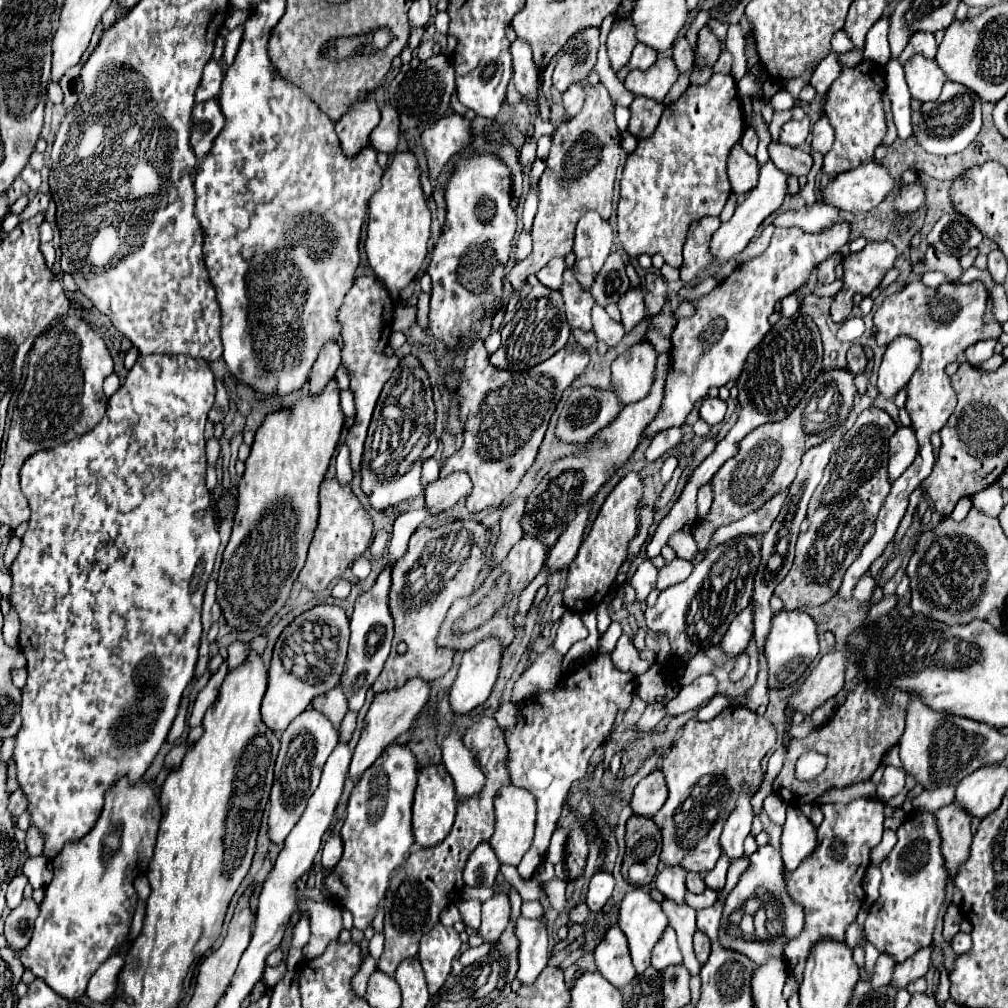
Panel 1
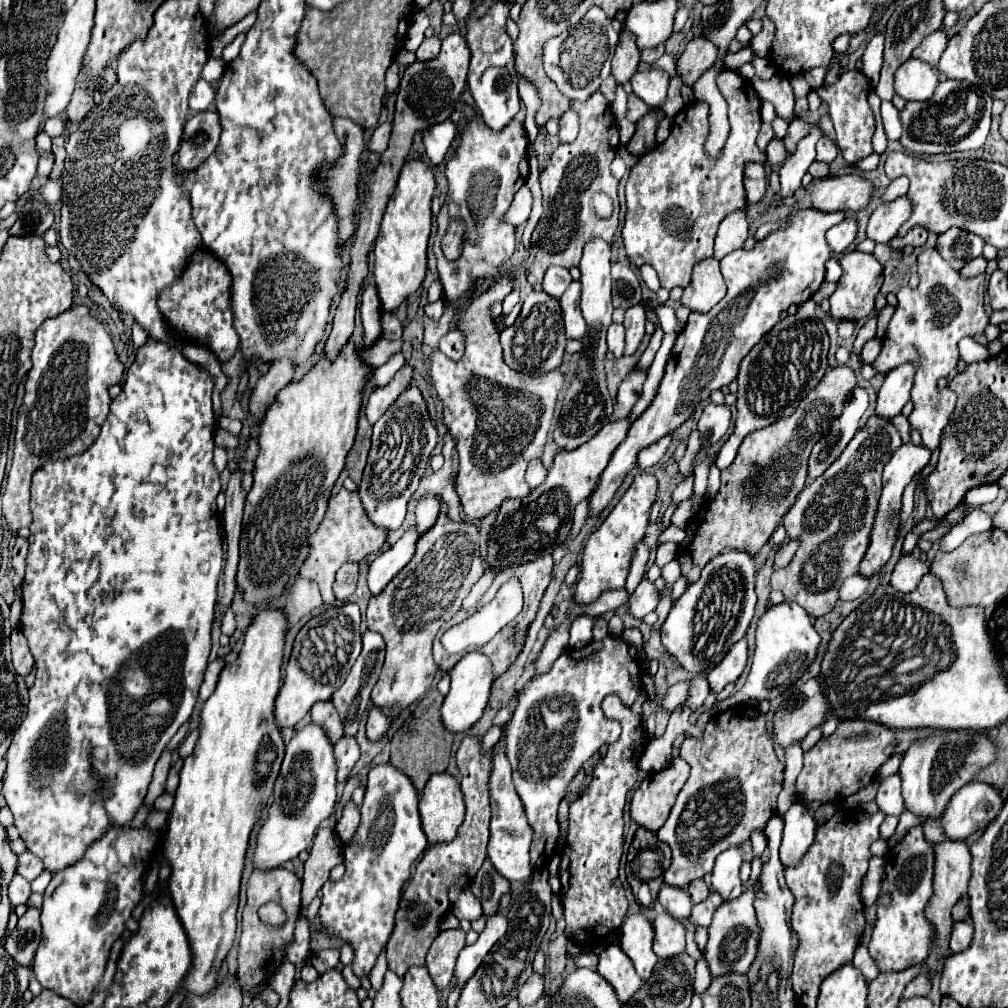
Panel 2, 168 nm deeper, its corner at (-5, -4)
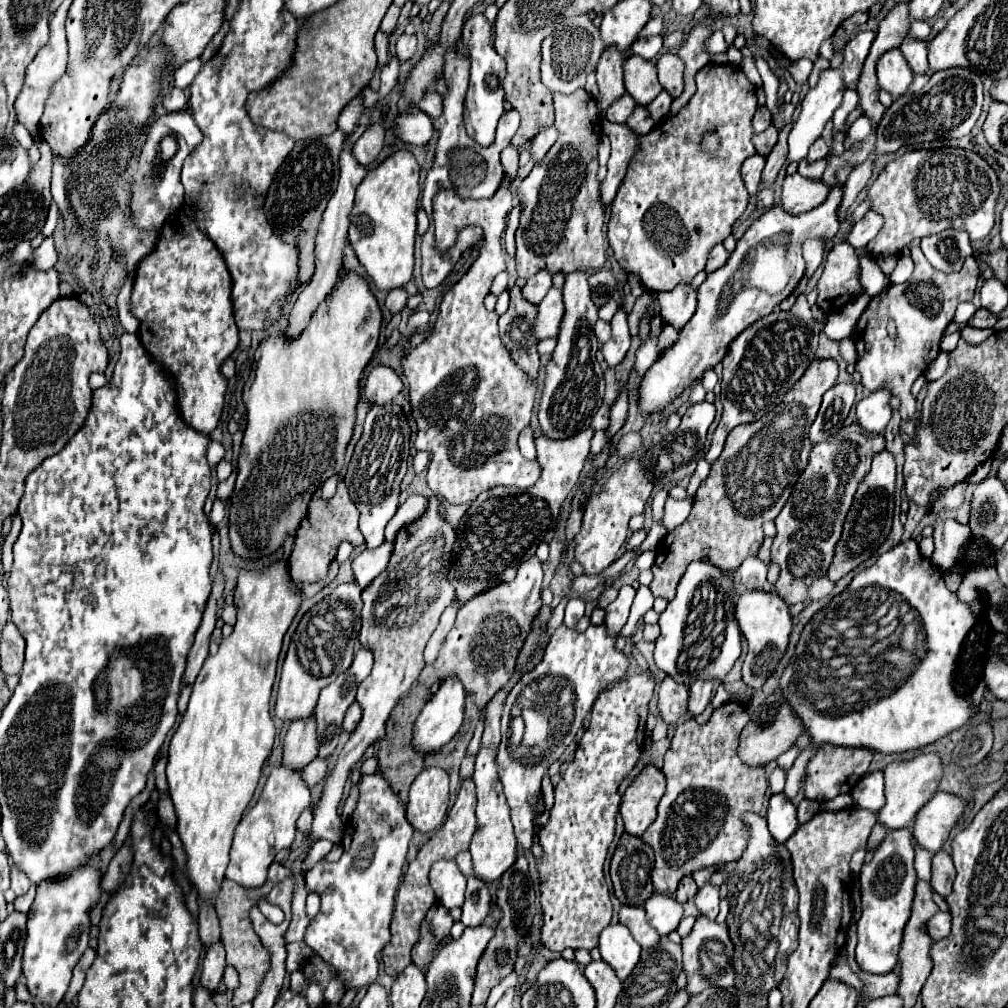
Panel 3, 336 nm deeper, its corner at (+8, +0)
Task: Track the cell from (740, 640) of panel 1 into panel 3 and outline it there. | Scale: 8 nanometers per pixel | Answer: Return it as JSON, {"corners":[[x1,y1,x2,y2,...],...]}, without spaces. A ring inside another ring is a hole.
{"corners":[[697,681,691,685,689,689,689,703,687,703,687,711,691,717,697,717,705,711,705,707,711,701,711,691,713,691,715,683,705,683,705,681]]}

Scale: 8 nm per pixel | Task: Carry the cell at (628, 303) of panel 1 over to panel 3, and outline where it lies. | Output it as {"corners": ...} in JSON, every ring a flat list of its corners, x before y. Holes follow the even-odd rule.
{"corners":[[621,309,611,319,611,331,613,331,611,341,607,341,601,347,601,353,607,361,607,365,615,367,623,361,623,357,629,351,629,345,631,345,631,335,629,335,629,329,627,329,627,315]]}

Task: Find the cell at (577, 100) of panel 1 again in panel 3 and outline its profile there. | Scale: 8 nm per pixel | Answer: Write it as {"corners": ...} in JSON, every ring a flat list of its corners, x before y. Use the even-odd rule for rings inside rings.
{"corners":[[549,127,545,131,541,131,533,141,531,141,531,159,537,163,545,157,545,153,551,149,551,145,557,141,557,129]]}

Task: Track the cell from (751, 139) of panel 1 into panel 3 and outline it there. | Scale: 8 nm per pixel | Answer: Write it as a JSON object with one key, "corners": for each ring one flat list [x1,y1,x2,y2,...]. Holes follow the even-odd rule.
{"corners":[[761,105,761,107,757,109,755,117,753,117,753,129,755,129,755,133,761,133,761,131,765,131,769,125,771,125,771,113,769,113,769,109,767,109,765,105]]}

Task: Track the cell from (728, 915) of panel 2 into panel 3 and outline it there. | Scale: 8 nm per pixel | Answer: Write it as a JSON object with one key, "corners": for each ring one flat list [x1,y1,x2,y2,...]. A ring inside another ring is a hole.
{"corners":[[697,917,693,931,681,939,681,945,683,945,683,971,687,975,689,997,705,991,707,981,713,987,721,987,721,989,731,989,735,985,733,943,729,939,725,925,719,925,717,921,709,921,705,917]]}

